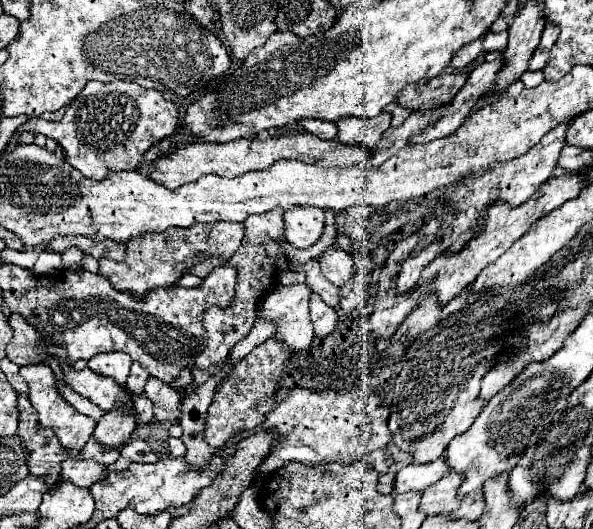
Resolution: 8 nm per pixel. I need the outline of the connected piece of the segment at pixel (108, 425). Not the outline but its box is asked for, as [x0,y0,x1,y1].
[94,402,136,448]

